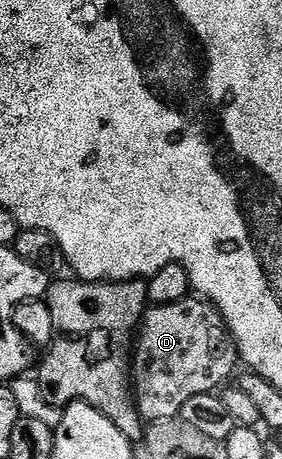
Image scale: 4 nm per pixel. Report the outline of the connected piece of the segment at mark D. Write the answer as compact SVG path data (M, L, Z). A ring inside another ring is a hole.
M190 295L179 303L153 305L146 309L135 337L135 352L131 358L131 388L141 420L152 423L178 416L183 403L195 399L195 395L220 390L226 384L224 381L233 372L238 372L237 365L239 366L237 344L233 342L233 335L229 332L223 315L208 299Z

